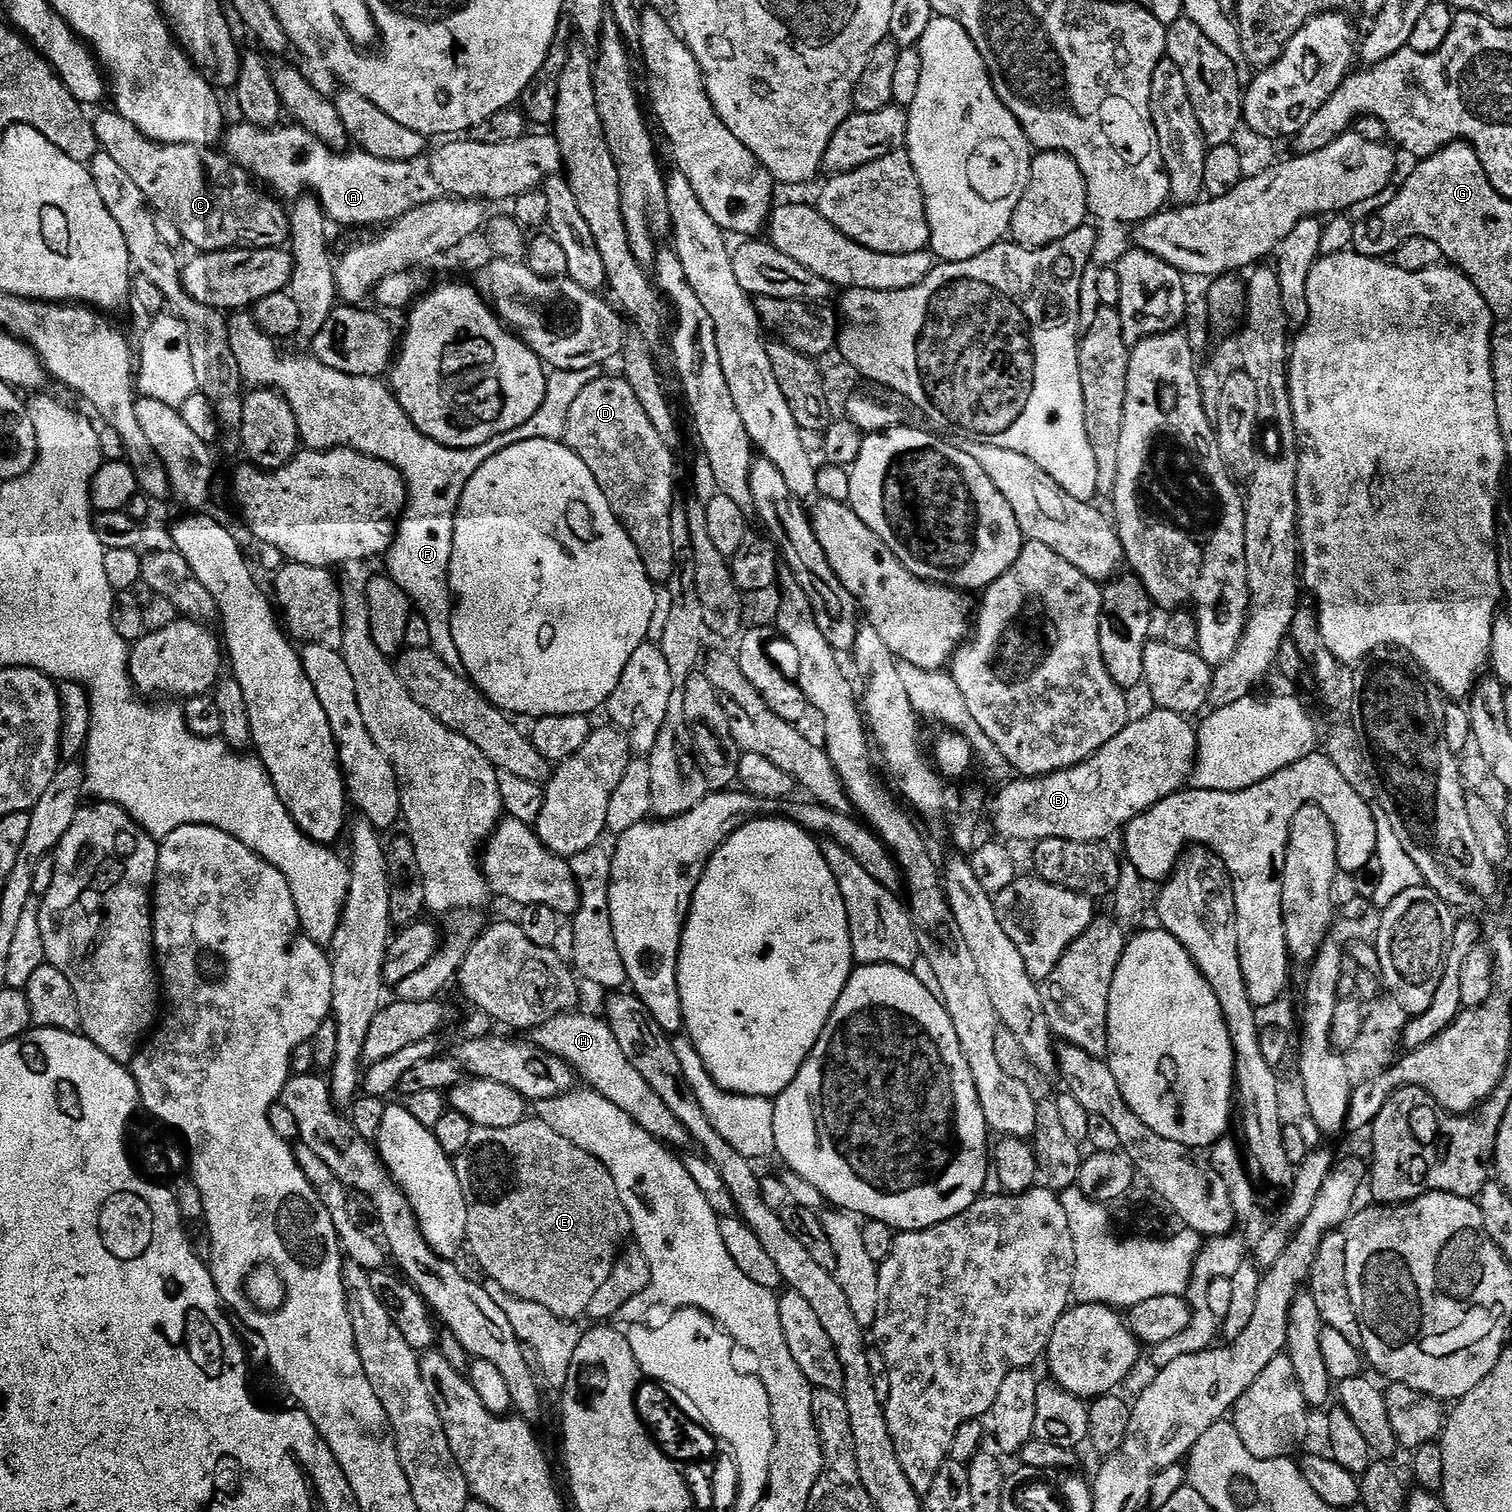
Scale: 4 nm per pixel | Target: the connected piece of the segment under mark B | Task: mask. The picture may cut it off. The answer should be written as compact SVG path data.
M1153 707L1145 716L1129 719L1128 724L1115 738L1110 738L1102 750L1088 760L1055 772L1049 776L1012 778L996 796L992 804L991 827L996 827L997 837L1005 841L1046 838L1066 838L1074 842L1104 842L1127 828L1135 816L1141 816L1147 808L1162 802L1167 796L1181 791L1192 779L1192 767L1196 765L1196 728L1187 715Z

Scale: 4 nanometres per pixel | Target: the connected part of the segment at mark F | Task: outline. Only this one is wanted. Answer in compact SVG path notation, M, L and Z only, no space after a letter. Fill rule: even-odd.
M240 310L228 320L228 337L234 350L234 358L238 362L240 376L249 389L276 389L284 396L286 402L293 408L294 417L297 419L300 439L305 449L314 452L327 452L329 448L353 448L375 460L386 462L394 466L404 475L408 484L408 507L400 517L398 531L392 540L392 547L386 553L388 560L387 575L392 578L408 595L411 607L426 620L430 630L430 644L438 646L441 653L446 654L449 664L459 665L460 655L454 646L452 633L452 591L448 588L448 571L450 558L454 550L454 522L456 512L462 502L462 490L466 490L466 482L474 478L474 474L494 454L506 450L511 444L516 443L517 433L507 432L486 441L477 448L447 448L434 438L426 438L414 422L402 410L396 400L391 387L383 379L375 376L351 376L342 374L338 370L330 370L315 358L304 356L283 356L279 352L277 341L266 336L256 324L255 315Z

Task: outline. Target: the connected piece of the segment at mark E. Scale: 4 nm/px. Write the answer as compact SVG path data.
M525 1118L506 1130L473 1127L466 1150L454 1163L466 1202L466 1244L472 1247L483 1275L511 1296L546 1306L560 1320L572 1322L575 1316L583 1317L590 1300L609 1278L632 1230L630 1214L618 1198L610 1170L538 1118Z

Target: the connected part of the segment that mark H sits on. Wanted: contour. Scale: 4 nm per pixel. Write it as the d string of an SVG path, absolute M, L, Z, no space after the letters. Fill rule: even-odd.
M579 1010L563 1012L560 1016L550 1018L542 1026L531 1029L530 1040L542 1050L565 1060L577 1077L583 1083L584 1080L588 1083L585 1085L591 1091L598 1093L604 1100L614 1102L618 1110L630 1114L630 1118L634 1118L634 1122L642 1126L642 1130L646 1130L661 1144L672 1150L692 1144L692 1136L686 1126L682 1126L682 1122L678 1122L678 1118L670 1114L662 1098L654 1094L650 1082L646 1082L646 1078L642 1078L642 1074L634 1070L630 1058L622 1054L607 1019L599 1016L588 1017Z

